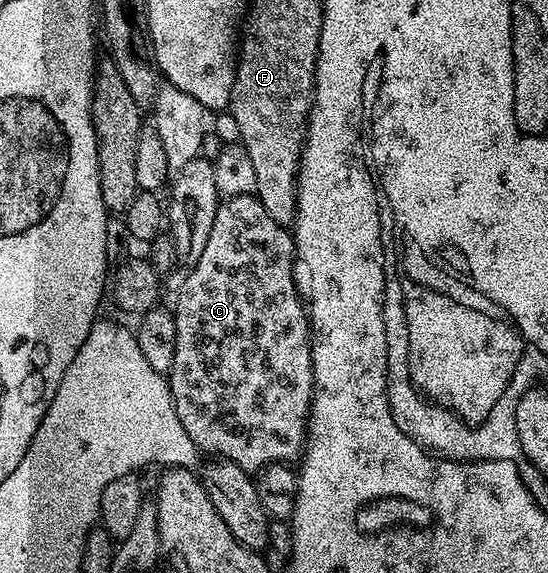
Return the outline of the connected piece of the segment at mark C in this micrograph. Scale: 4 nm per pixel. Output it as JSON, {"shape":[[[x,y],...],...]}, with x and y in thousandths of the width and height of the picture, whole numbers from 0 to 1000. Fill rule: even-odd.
{"shape":[[[438,339],[427,346],[411,346],[392,370],[392,391],[385,398],[385,412],[378,412],[378,433],[370,433],[370,447],[363,447],[359,459],[339,476],[345,480],[330,492],[323,534],[314,536],[319,551],[319,628],[312,628],[305,665],[327,740],[341,747],[341,761],[349,761],[361,787],[376,785],[381,796],[427,806],[436,817],[456,824],[474,824],[500,810],[540,808],[557,782],[557,761],[566,738],[564,719],[571,712],[571,606],[560,534],[542,506],[536,469],[535,410],[522,396],[502,391],[495,377],[487,377],[487,363],[480,363],[469,340]]]}

